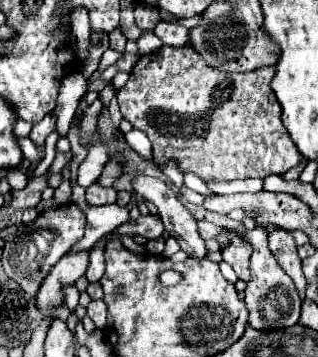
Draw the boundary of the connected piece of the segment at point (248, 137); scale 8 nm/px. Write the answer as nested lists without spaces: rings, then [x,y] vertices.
[[[162,46],[160,52],[140,56],[138,64],[130,72],[130,80],[118,90],[118,104],[122,116],[136,128],[142,130],[152,144],[152,158],[158,168],[168,160],[176,160],[182,174],[192,172],[204,182],[238,180],[238,178],[266,178],[270,174],[284,174],[286,170],[302,162],[302,154],[290,142],[286,128],[282,126],[282,110],[274,92],[270,90],[270,78],[274,68],[258,68],[244,74],[228,74],[206,66],[204,58],[192,46],[172,48]]]

